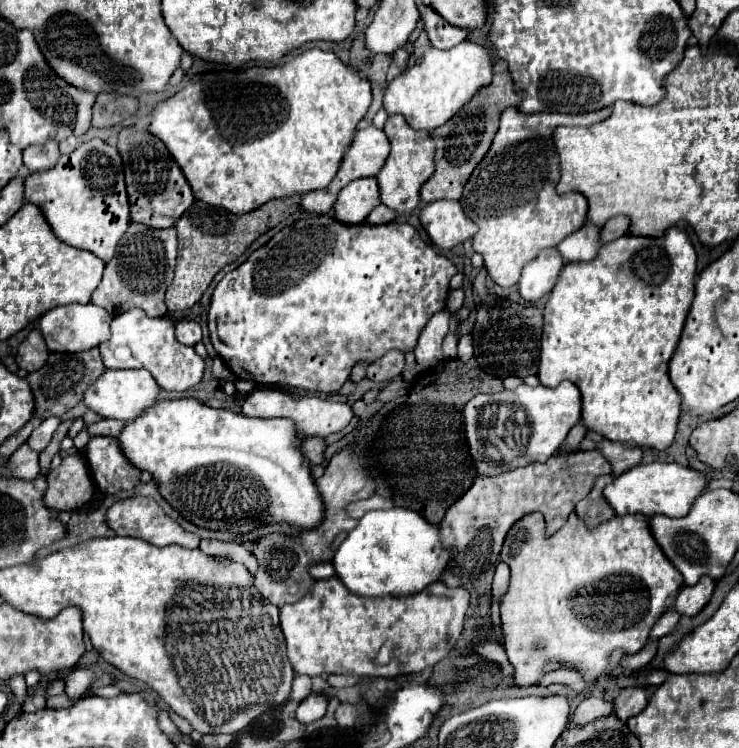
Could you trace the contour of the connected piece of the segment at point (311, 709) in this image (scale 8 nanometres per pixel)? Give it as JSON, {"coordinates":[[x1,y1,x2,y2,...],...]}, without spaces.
{"coordinates":[[310,693,298,707,296,711,296,719,300,723,314,723,316,719,324,717,326,713,326,705,328,705,328,697,326,695,316,695]]}

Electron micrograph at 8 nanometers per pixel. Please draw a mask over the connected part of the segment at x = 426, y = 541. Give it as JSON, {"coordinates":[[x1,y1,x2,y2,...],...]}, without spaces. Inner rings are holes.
{"coordinates":[[392,507,392,509,368,511,358,521,358,525,352,531,348,531,346,539,334,553,332,565,334,565,340,581,352,593,364,595,364,597,384,597,384,595,410,595,410,593,424,589,428,583,432,583,440,577,440,571,446,567,448,557,450,557,448,551,444,551,444,547,440,547,438,527,430,525,416,511]]}

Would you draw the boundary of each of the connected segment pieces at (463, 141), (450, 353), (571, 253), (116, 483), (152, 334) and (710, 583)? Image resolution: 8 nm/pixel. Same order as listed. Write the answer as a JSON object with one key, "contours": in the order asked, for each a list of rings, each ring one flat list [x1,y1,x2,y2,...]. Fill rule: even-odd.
{"contours":[[[502,63,494,65,492,83,482,87,452,119,448,119,442,127,438,127,436,131,430,133,436,143,436,155,434,155,436,171,420,189,420,197,424,203,432,203,438,199,460,199,462,187,466,185,470,173,482,161,482,157,488,153,488,149,492,145,492,139,498,131,502,111,516,105,518,101,520,101,520,97,514,93,512,77,510,77,506,65,502,65]],[[448,333,448,335,445,336,442,343,442,350,445,360,457,358,458,339,459,337,456,333]],[[586,223,576,233,566,237,558,245,558,251,560,251,562,259,566,263,574,263,574,261,590,261,592,257,596,257,598,233,600,233,598,227,592,227,590,223]],[[92,437,86,445,86,459,102,493,134,489,140,483,140,471,126,461,112,437]],[[130,309,110,323,110,339,100,343,100,355,110,369,146,369,152,373,156,383,166,391,186,391,196,385,204,375,204,359,194,347,182,345,174,339,174,323,166,317,148,317,140,309]],[[704,575,696,585,692,587,682,587,682,591,678,593,676,597,676,605,674,609,680,613,680,615,686,615,686,617,694,617,702,611,702,607,710,601,712,597,712,591,714,591,714,579]]]}

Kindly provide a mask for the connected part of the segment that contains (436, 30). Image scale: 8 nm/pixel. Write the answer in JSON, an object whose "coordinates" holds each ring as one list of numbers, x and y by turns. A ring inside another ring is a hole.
{"coordinates":[[418,3,420,15,422,15,422,23,424,23,424,31,432,43,432,47,436,49,452,49,454,45,462,43,468,35,466,29,458,29,452,27,450,23,446,23,444,19,440,19,440,15,436,15,430,7,426,7,424,3]]}

